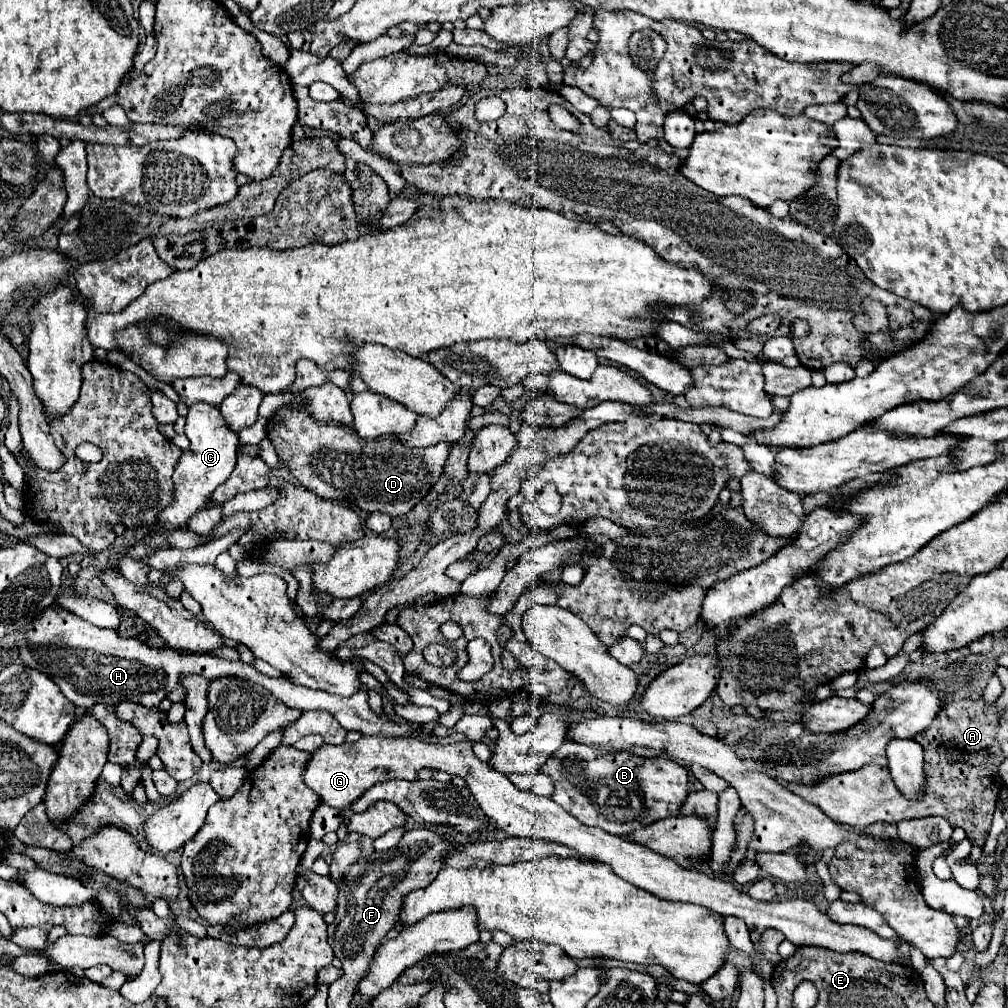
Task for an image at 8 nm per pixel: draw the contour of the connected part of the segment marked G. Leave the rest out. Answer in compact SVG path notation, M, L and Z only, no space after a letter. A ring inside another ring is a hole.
M464 715L455 725L457 733L462 733L468 741L453 743L453 745L435 745L419 739L389 739L389 737L361 737L357 743L341 743L341 745L323 745L317 749L303 773L303 781L311 787L321 801L335 809L345 809L353 801L357 801L369 787L381 781L391 779L407 779L415 781L421 769L437 769L445 771L453 777L463 777L467 787L471 789L475 801L481 805L485 815L497 823L503 831L513 837L537 837L545 841L555 841L575 849L581 855L593 857L613 867L613 871L625 881L661 897L667 901L683 901L707 907L719 915L735 915L741 917L751 933L751 941L755 949L773 965L782 961L778 953L770 953L759 946L763 931L777 929L781 931L793 945L819 945L837 953L859 951L877 961L911 965L909 957L899 951L899 941L881 939L873 931L857 925L833 923L827 913L823 913L815 903L803 899L787 899L787 901L757 901L747 893L739 891L733 883L699 873L695 869L681 867L671 859L663 859L661 855L649 851L647 847L633 845L617 835L605 833L599 827L587 827L579 823L573 815L569 815L561 805L557 805L551 797L539 797L527 791L517 789L505 775L493 771L487 763L475 757L473 742L481 741L487 729L493 727L488 716Z

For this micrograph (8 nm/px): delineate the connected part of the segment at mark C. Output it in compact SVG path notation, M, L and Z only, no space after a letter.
M195 403L189 407L187 423L185 423L185 435L191 441L189 451L183 451L175 473L173 473L173 483L175 483L175 497L173 503L159 515L157 521L157 531L151 531L143 543L127 545L127 551L123 555L141 561L147 553L153 553L157 549L169 549L165 533L171 529L187 527L187 519L199 513L209 505L209 495L227 481L231 475L235 461L237 461L237 447L239 447L239 435L229 431L229 425L225 423L225 417L221 415L219 407L207 405L207 403Z

